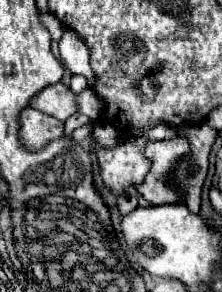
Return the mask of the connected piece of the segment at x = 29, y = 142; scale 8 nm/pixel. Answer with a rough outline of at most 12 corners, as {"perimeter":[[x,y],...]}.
{"perimeter":[[34,108],[20,112],[20,142],[42,150],[64,136],[64,122]]}

